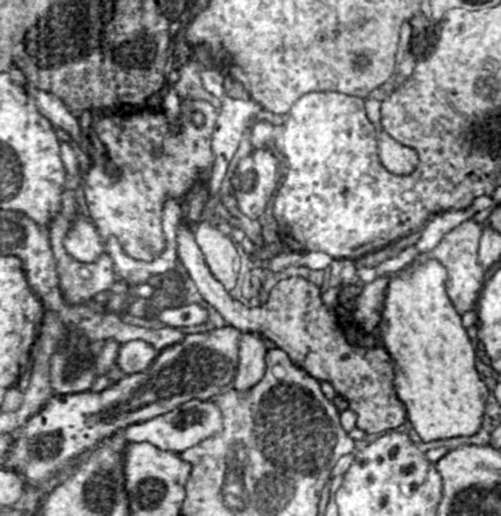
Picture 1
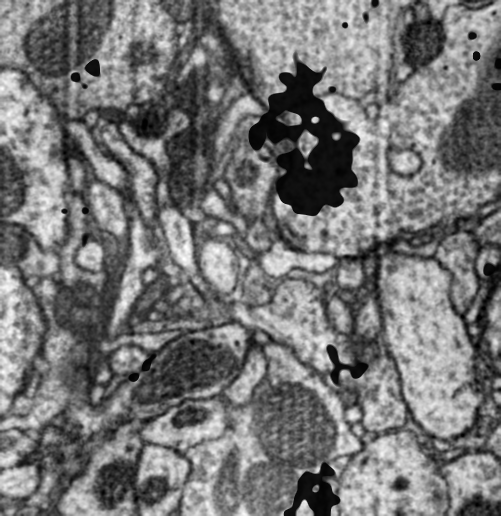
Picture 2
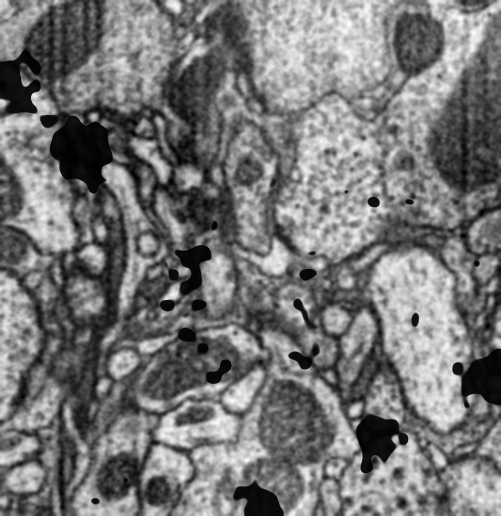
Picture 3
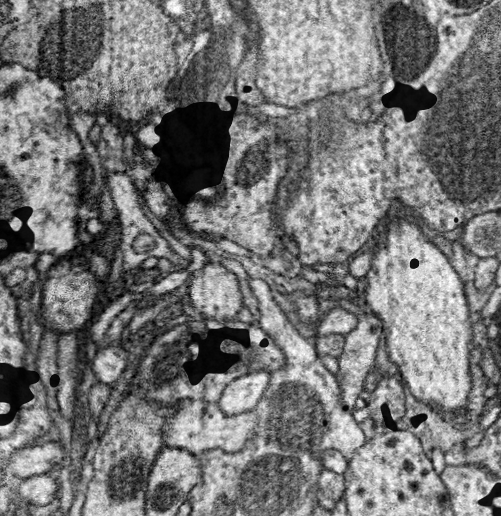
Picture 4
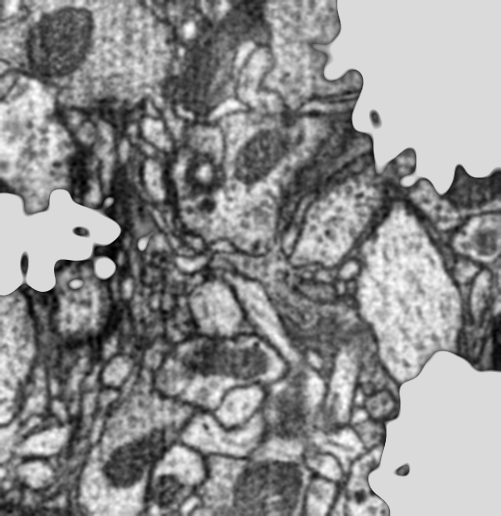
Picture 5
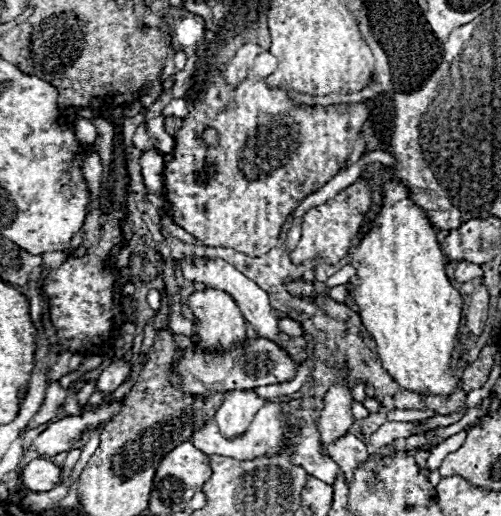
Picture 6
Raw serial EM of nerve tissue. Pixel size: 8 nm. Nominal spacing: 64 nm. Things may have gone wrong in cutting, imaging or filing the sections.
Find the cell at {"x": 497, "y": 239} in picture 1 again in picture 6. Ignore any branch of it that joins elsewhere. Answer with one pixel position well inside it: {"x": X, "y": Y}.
{"x": 477, "y": 315}

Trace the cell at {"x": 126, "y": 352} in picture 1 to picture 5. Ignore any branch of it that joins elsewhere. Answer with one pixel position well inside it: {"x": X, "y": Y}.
{"x": 116, "y": 371}

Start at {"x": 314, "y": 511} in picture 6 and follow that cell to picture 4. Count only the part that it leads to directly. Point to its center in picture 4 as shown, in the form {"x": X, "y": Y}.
{"x": 331, "y": 486}

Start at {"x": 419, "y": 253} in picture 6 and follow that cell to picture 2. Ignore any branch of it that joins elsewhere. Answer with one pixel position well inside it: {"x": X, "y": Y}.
{"x": 422, "y": 331}

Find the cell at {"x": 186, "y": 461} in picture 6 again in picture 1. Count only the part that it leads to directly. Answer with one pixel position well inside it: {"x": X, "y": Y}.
{"x": 155, "y": 478}

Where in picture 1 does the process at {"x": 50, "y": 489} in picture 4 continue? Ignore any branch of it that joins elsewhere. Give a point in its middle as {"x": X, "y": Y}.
{"x": 1, "y": 488}

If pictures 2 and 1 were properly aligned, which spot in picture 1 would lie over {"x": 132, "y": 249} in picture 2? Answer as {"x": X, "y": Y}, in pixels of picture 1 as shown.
{"x": 138, "y": 248}

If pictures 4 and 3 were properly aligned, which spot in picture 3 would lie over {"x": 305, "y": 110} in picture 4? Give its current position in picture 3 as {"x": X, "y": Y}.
{"x": 306, "y": 112}

